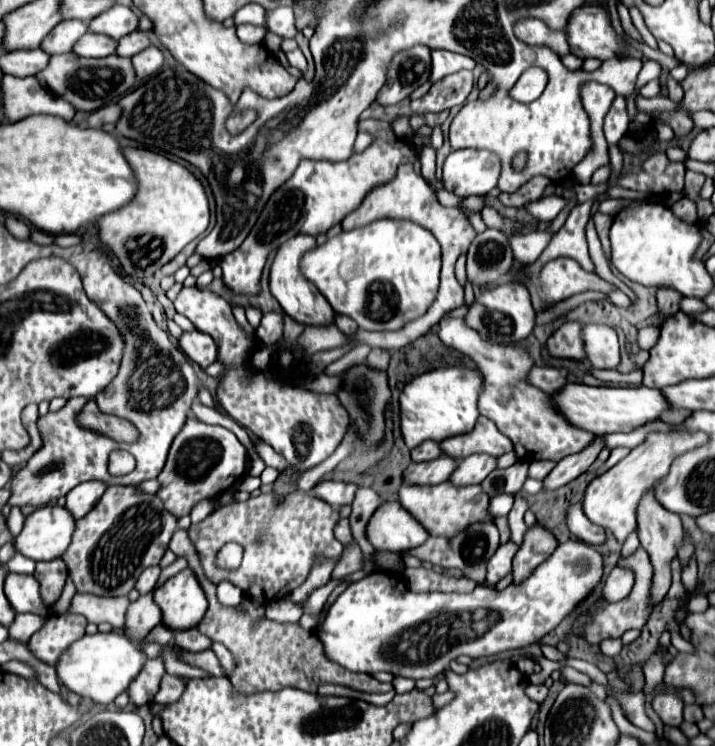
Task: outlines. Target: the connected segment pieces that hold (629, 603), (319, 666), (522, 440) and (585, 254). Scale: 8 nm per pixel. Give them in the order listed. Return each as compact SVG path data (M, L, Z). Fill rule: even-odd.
M637 547L637 551L633 551L631 555L627 557L621 557L617 561L617 565L621 567L627 567L627 569L633 569L635 571L635 587L633 591L629 593L629 597L625 597L623 601L619 603L605 603L603 611L599 611L595 615L595 619L591 621L591 625L587 627L585 631L585 639L589 643L601 643L603 639L611 639L611 637L621 637L625 631L629 629L641 629L647 619L649 619L649 613L651 613L651 603L649 603L649 585L651 585L651 575L653 575L653 565L649 561L649 555L643 547Z
M177 529L171 537L169 549L177 555L177 557L185 557L189 563L189 569L193 569L199 585L205 591L205 597L209 601L209 609L207 615L203 617L203 621L199 623L199 631L207 637L211 637L213 641L223 643L231 655L237 661L235 671L231 673L231 685L233 691L237 695L255 695L255 693L263 693L263 691L281 691L285 687L297 687L303 689L307 693L317 693L317 687L321 683L333 683L333 685L345 685L351 687L355 691L363 691L363 693L387 693L393 689L391 683L379 683L375 677L367 675L367 673L353 673L347 671L343 667L339 667L337 663L327 661L325 653L323 653L323 645L319 643L317 635L313 631L305 631L299 623L279 623L279 621L269 621L265 617L265 609L259 607L255 601L245 599L241 603L241 607L245 609L243 613L239 611L239 607L223 607L219 605L217 597L215 597L215 585L211 585L209 579L205 579L203 569L199 567L199 559L197 559L197 551L195 547L191 547L187 533L183 529ZM263 617L261 625L257 629L251 627L251 621Z
M459 317L441 319L437 335L447 347L453 347L467 355L483 373L485 385L483 393L479 395L479 413L491 419L497 429L513 441L517 459L549 459L557 463L567 455L583 451L593 441L591 433L573 427L555 411L547 393L525 381L529 369L533 367L533 361L523 349L487 343L479 337L479 333L475 333L475 329L465 323L465 319Z
M591 201L575 207L571 217L567 217L565 227L551 239L547 249L539 255L532 264L524 267L524 271L536 276L543 265L555 257L570 257L575 259L583 269L594 272L595 266L590 258L585 235L587 221L591 219Z

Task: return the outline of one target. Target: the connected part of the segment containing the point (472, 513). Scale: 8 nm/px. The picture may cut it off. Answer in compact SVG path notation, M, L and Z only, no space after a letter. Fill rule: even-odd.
M449 481L433 487L417 487L417 485L401 485L399 489L401 505L427 529L431 537L453 539L461 531L465 531L473 523L493 521L489 513L489 497L483 493L479 485L455 487Z

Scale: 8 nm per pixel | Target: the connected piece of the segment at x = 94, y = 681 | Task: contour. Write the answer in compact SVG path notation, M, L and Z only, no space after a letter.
M111 631L111 633L95 633L95 635L83 635L79 641L71 643L55 663L57 679L67 689L77 693L79 697L87 697L93 703L109 705L115 701L115 697L123 691L127 691L129 683L137 677L141 667L145 665L147 655L139 649L137 643L131 643L123 633Z

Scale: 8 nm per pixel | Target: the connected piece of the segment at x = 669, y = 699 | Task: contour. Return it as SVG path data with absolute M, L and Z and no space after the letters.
M667 691L657 693L653 699L653 709L665 725L679 727L683 721L683 699L675 693L667 693Z

